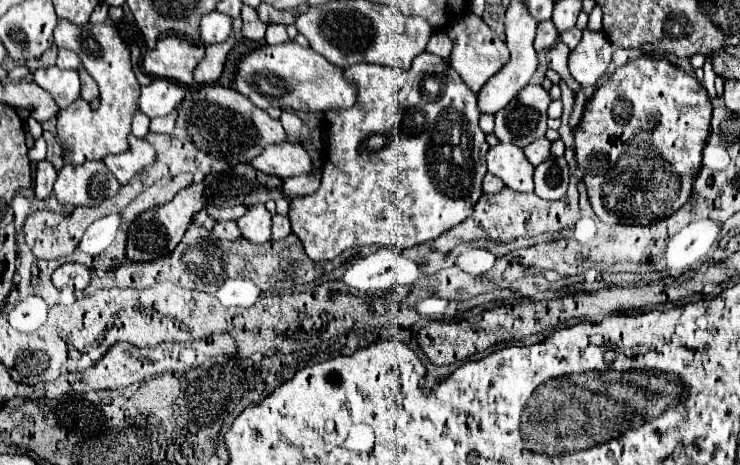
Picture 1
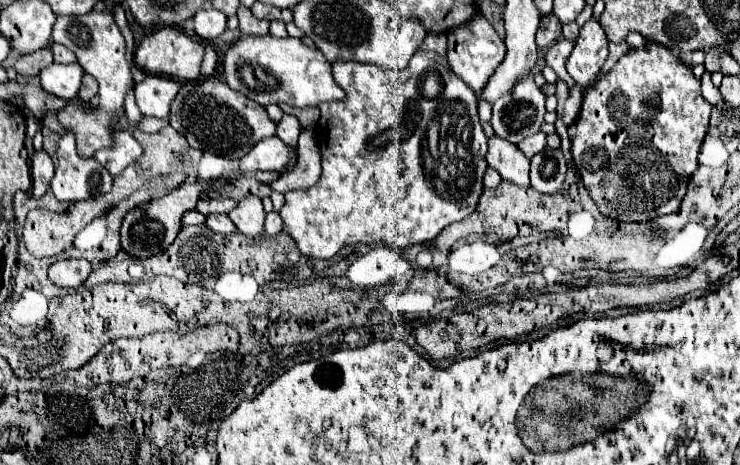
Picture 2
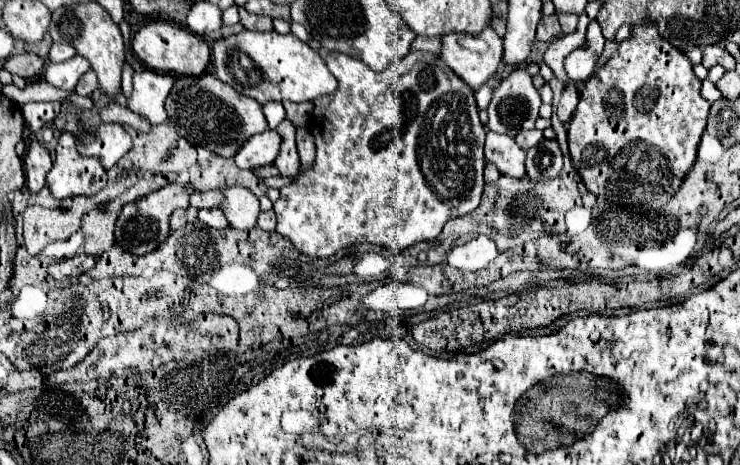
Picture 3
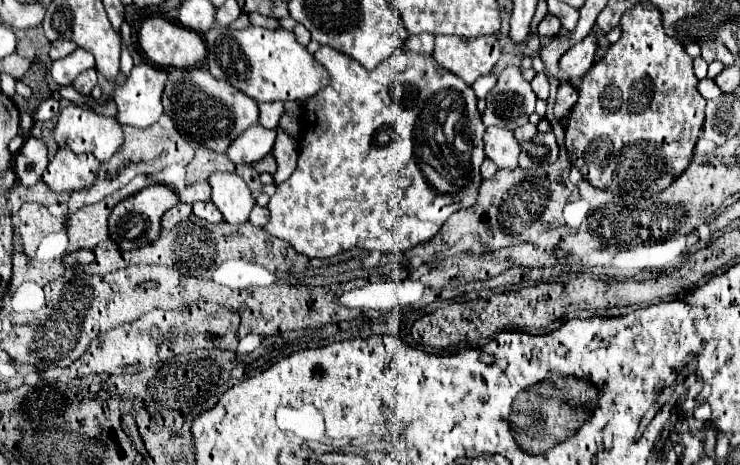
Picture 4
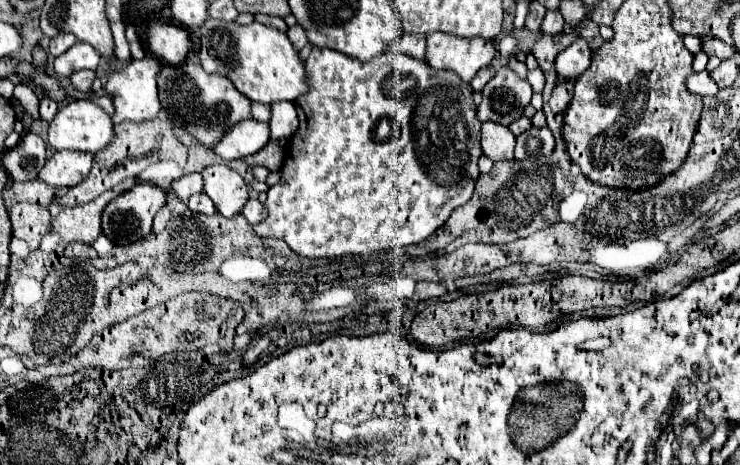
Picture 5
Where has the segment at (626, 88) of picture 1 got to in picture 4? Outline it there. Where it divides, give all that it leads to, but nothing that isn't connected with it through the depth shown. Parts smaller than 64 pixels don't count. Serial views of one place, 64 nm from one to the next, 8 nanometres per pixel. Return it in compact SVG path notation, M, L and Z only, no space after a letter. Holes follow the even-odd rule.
M636 6L632 8L630 12L624 14L622 22L620 22L620 28L622 28L622 38L610 46L610 50L590 68L590 72L582 78L582 84L578 86L578 102L576 106L572 108L572 112L568 114L568 122L566 122L566 148L568 148L568 154L570 154L570 160L572 164L576 164L582 172L582 176L598 190L604 190L604 192L618 192L616 196L622 196L622 198L634 198L636 202L654 202L654 196L658 192L664 192L666 188L672 186L672 180L676 180L676 176L680 176L680 172L684 172L684 168L688 168L688 164L692 162L692 150L698 142L698 136L700 136L700 130L702 130L702 124L704 124L704 110L706 110L706 100L700 96L698 92L698 78L694 76L694 70L692 70L692 58L684 52L684 46L676 40L676 38L670 38L666 36L664 28L662 28L662 20L660 20L660 12L654 8L654 6Z

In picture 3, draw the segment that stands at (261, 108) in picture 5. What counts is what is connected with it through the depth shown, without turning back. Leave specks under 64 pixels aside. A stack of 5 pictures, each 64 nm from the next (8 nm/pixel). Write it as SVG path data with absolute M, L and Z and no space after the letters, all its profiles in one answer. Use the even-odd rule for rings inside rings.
M270 102L270 104L264 106L264 116L268 120L268 126L276 128L284 120L286 112L284 112L284 106L280 102Z

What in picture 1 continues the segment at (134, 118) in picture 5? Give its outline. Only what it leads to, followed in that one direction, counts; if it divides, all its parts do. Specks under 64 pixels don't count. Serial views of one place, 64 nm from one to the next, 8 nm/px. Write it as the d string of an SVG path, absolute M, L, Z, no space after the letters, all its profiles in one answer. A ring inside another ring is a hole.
M154 78L150 86L142 88L140 94L140 110L148 118L168 116L178 104L184 102L184 86L178 82L170 82L164 78Z

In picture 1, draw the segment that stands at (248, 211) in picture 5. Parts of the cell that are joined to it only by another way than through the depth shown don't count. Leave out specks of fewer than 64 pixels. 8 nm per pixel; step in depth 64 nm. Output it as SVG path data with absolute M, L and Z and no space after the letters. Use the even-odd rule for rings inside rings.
M272 216L272 238L274 240L284 240L292 234L292 228L290 228L290 220L288 216Z

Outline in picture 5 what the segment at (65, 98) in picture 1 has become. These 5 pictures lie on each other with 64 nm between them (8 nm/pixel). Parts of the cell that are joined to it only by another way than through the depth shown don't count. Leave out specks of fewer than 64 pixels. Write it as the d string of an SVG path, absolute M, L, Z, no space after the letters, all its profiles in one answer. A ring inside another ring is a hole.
M76 42L68 52L54 60L54 72L58 78L70 78L78 70L96 70L100 56L96 50L84 42Z

